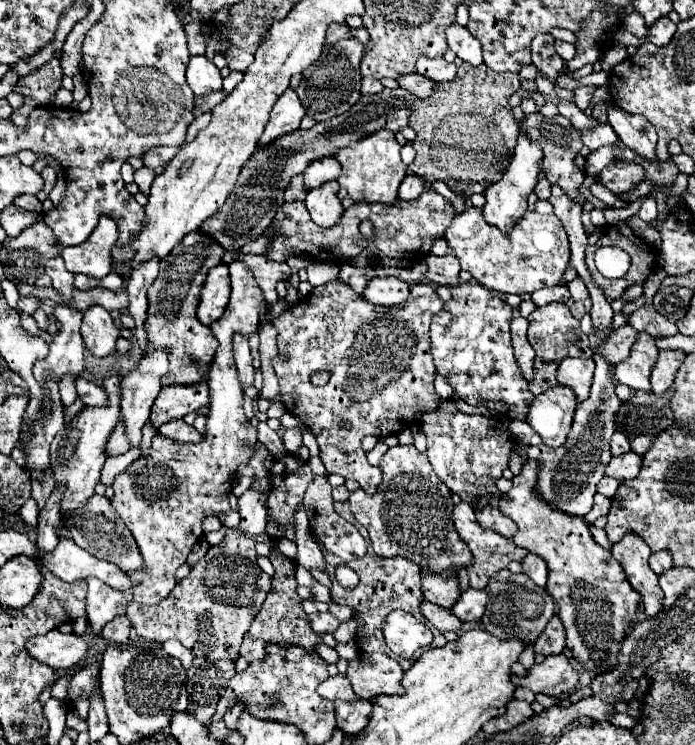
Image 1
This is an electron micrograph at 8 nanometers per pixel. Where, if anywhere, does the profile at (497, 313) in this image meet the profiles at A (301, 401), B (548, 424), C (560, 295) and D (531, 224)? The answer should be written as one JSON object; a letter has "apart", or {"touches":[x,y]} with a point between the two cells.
{"A":{"touches":[430,339]},"B":{"touches":[528,408]},"C":"apart","D":{"touches":[486,287]}}

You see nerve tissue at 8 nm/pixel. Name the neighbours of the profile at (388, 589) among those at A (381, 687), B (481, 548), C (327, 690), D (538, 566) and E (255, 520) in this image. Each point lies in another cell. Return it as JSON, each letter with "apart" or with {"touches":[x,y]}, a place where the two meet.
{"A":{"touches":[375,651]},"B":"apart","C":"apart","D":"apart","E":"apart"}

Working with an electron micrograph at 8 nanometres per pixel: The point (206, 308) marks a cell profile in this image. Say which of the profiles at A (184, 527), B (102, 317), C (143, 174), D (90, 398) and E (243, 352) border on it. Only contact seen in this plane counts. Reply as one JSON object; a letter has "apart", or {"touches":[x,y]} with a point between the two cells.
{"A":{"touches":[228,297]},"B":"apart","C":"apart","D":"apart","E":"apart"}

